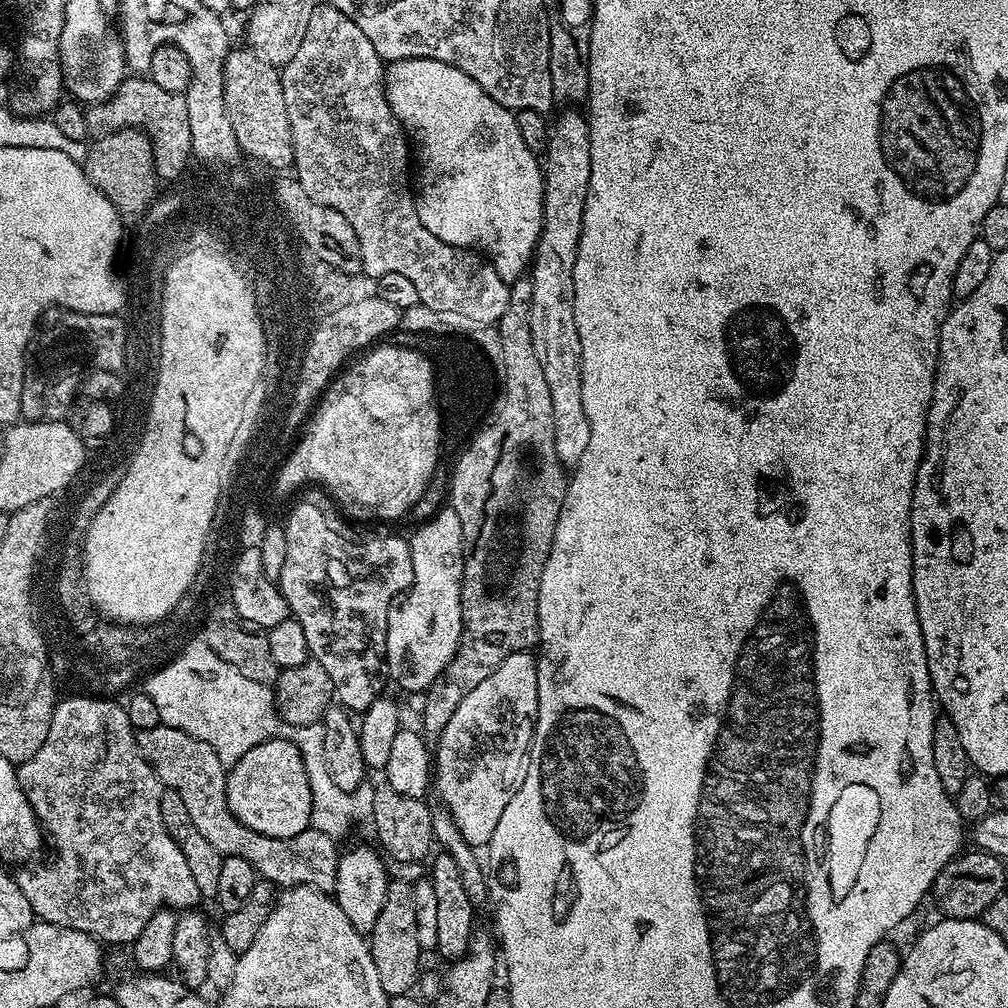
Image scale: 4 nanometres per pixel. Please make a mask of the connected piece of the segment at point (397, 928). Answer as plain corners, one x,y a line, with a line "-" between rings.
389,879
386,903
378,913
378,922
374,922
374,930
370,933
370,947
374,966
378,966
382,990
386,990
390,998
409,995
419,985
422,949
418,942
418,921
414,919
414,894
409,881

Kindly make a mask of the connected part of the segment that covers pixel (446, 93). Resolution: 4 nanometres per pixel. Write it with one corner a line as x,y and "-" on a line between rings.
430,58
391,61
384,74
384,93
388,96
392,113
396,115
397,120
407,129
410,136
412,131
411,139
420,143
420,189
415,189
414,199
422,226
426,226
426,230
430,230
434,238
442,238
442,242
447,244
458,240
460,232
468,232
468,240
516,240
516,212
532,212
532,208
524,208
524,204
520,204
520,188
544,188
544,173
541,161
536,161
539,160
537,153
531,152
526,142
522,142
515,115
498,102
494,102
494,98
487,96
482,86
478,86
478,82
471,80
462,70

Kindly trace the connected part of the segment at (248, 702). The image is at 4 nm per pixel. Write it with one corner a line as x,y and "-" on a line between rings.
206,644
193,647
188,652
188,662
173,665
168,680
157,684
159,690
149,689
147,693
154,706
158,706
160,722
206,742
225,766
236,764
246,750
254,750
263,740
281,735
282,721
276,711
273,689
240,674

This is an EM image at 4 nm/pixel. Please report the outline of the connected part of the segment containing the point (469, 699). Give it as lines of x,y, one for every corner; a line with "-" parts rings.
531,651
510,654
479,686
474,686
462,698
458,710
446,722
446,730
434,744
434,792
440,795
439,803
454,818
454,826
471,848
483,849
494,838
498,821
506,806
522,786
528,773
528,753
532,746
532,729
536,726
538,710
538,670
536,656

